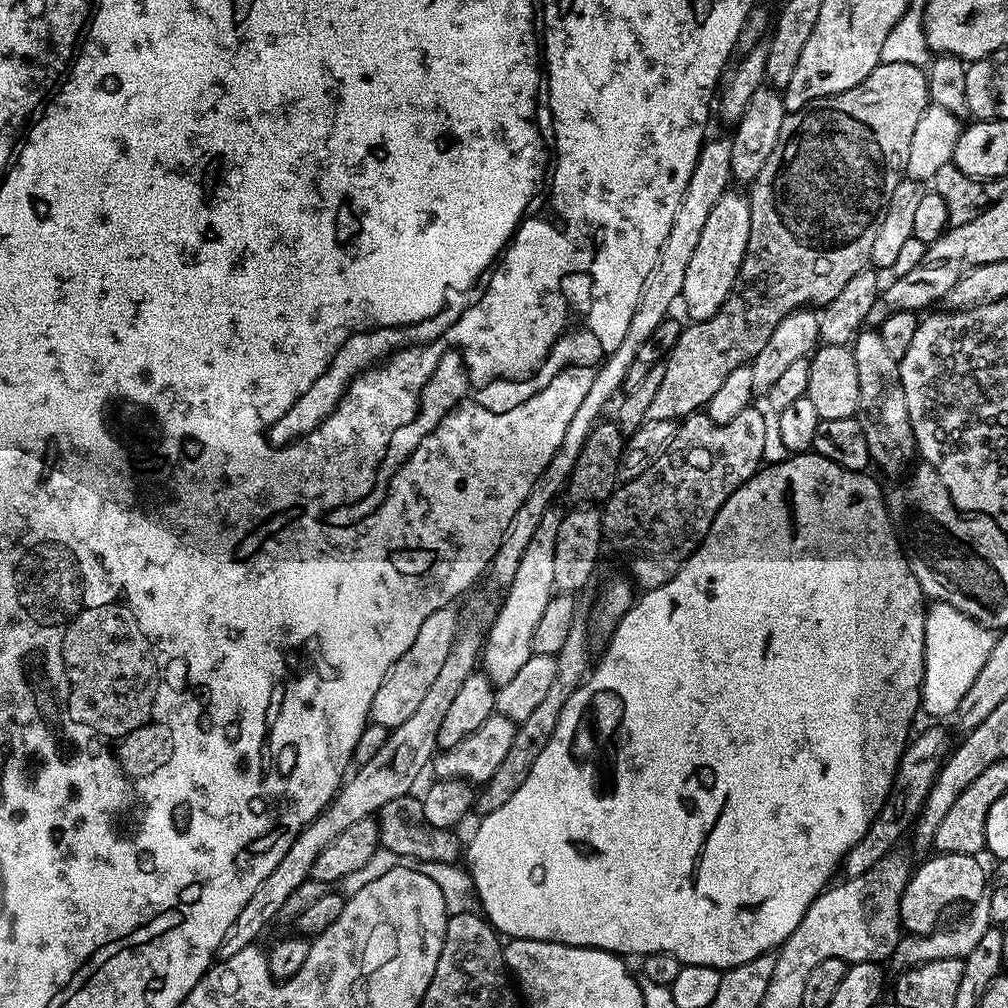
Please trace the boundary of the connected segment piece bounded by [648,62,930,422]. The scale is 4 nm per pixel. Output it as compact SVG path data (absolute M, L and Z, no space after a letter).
M886 62L879 64L858 86L842 94L818 98L805 108L785 115L782 131L778 134L778 143L774 145L774 151L770 153L766 166L762 166L762 174L758 174L758 178L752 181L750 191L747 193L750 206L750 238L746 242L746 254L742 258L742 266L738 270L734 286L726 302L722 302L722 306L713 316L684 326L677 341L667 351L666 359L663 361L666 374L658 386L658 391L654 393L654 399L650 402L649 420L680 422L707 409L710 398L714 398L714 393L721 388L722 382L726 382L727 376L733 370L738 370L738 366L751 365L752 359L762 350L762 346L766 346L770 334L774 334L778 322L782 322L786 314L799 312L809 306L823 306L834 302L835 296L846 286L846 282L850 282L850 278L854 278L854 274L858 274L863 268L869 267L870 249L874 246L874 237L878 235L878 226L882 226L882 218L886 218L886 206L890 206L890 197L894 195L894 189L906 176L910 158L910 138L914 138L914 126L918 126L918 118L922 118L922 114L929 106L928 78L925 69L918 65L908 65L906 62Z

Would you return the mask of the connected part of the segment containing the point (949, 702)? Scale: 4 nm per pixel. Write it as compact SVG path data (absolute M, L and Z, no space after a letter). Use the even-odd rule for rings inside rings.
M936 602L925 611L924 687L920 697L923 715L955 717L962 698L966 698L966 690L978 678L978 670L986 666L996 638L993 629L982 627L949 604Z

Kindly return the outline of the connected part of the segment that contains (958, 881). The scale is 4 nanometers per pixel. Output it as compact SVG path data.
M941 852L929 855L928 858L925 864L915 865L912 875L908 877L908 885L902 894L900 903L900 922L903 931L917 936L937 931L941 923L939 922L940 911L943 908L948 908L951 904L965 903L964 905L967 905L985 895L986 892L984 868L979 864L976 856L967 856L957 852Z

